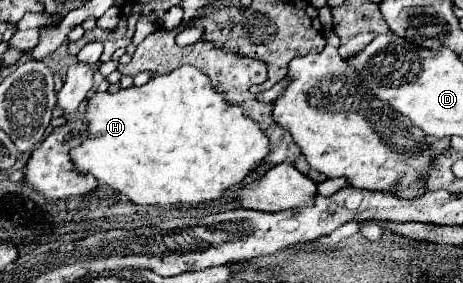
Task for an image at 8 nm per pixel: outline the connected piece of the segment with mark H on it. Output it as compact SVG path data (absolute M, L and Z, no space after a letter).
M189 65L167 75L157 75L141 87L127 87L115 93L95 91L87 101L85 119L91 137L73 147L73 165L137 205L195 205L219 199L227 189L239 185L269 153L269 141L259 125L245 117L239 107L229 105L223 95L213 89L209 77Z

